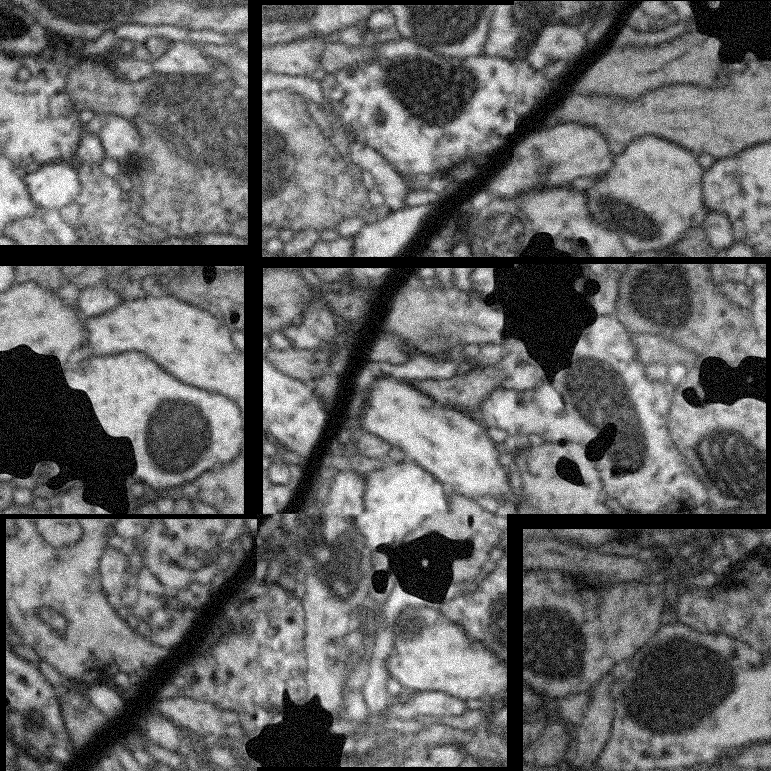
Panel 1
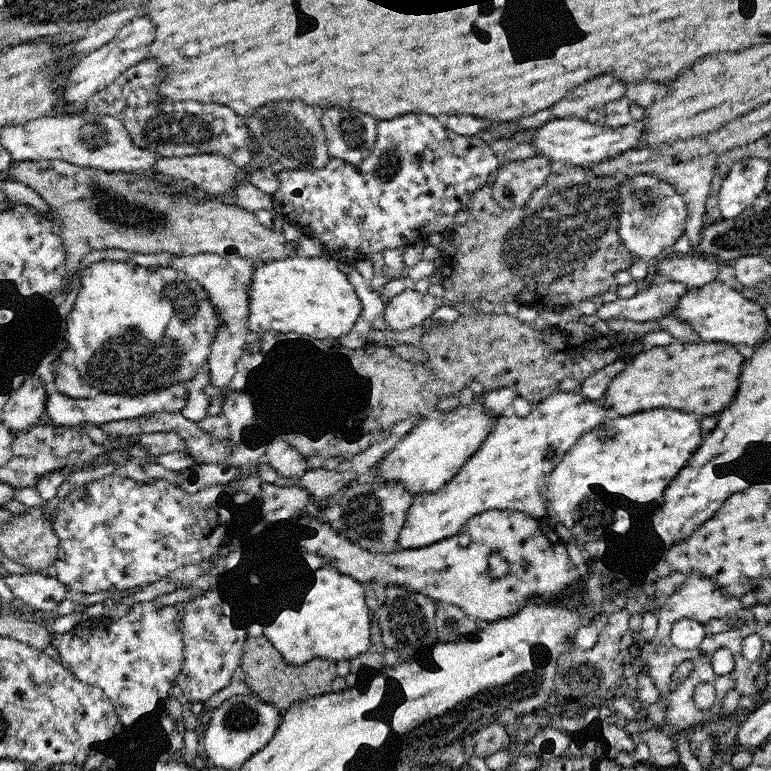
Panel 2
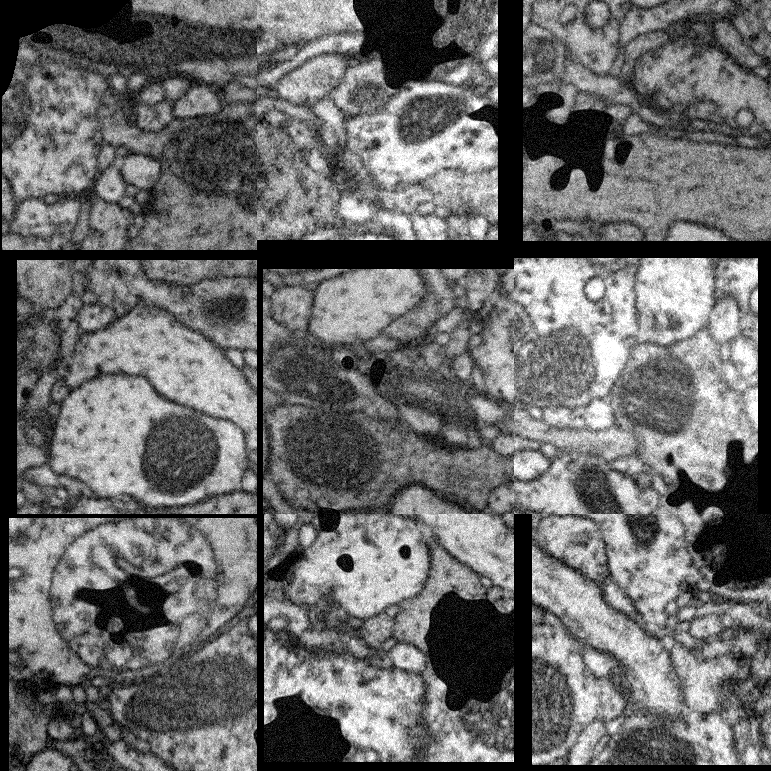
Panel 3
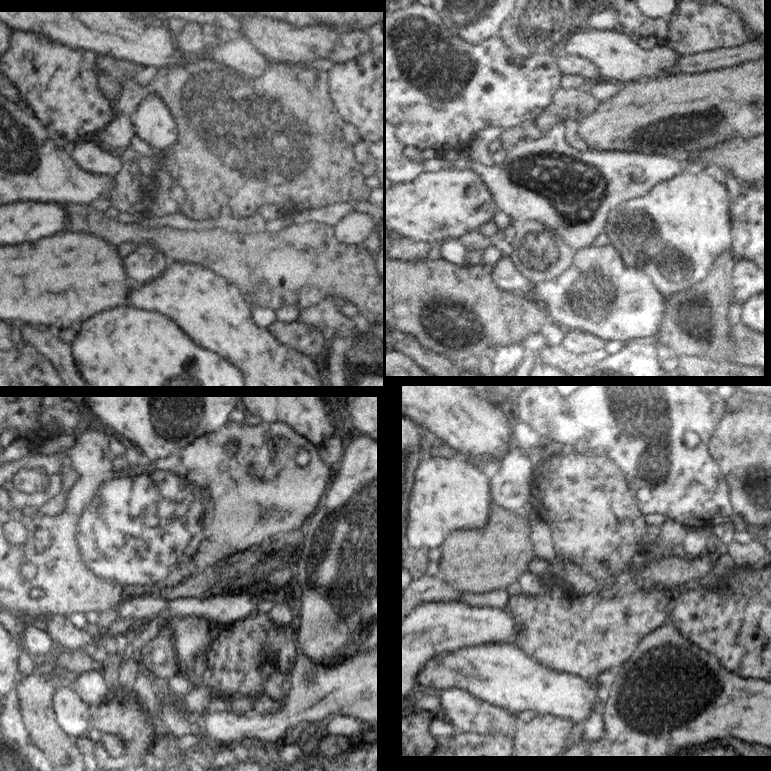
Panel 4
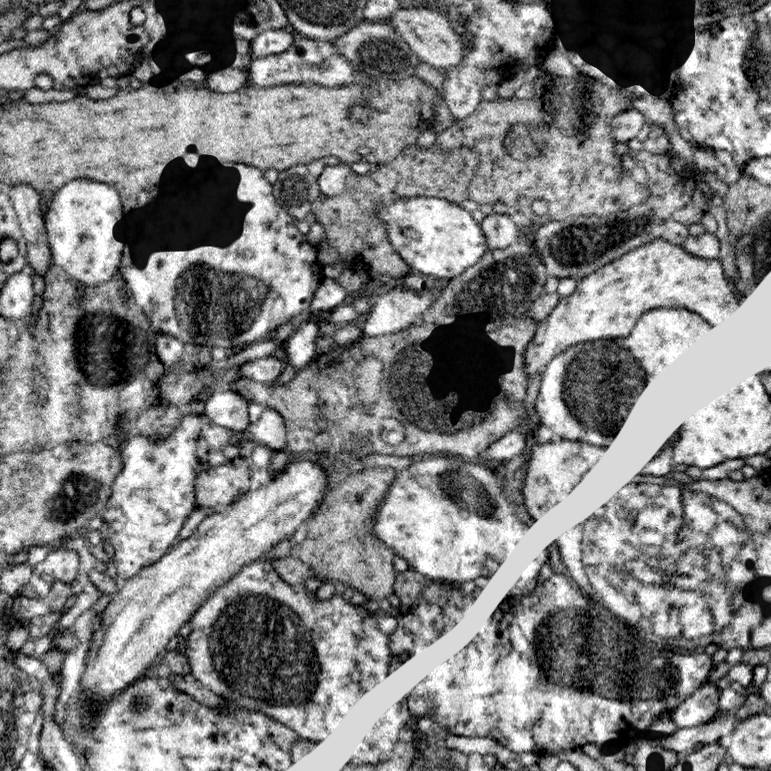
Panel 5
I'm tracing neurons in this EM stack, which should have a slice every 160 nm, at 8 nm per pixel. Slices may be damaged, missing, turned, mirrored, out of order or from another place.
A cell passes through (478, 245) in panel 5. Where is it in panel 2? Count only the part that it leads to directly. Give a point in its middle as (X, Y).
(310, 296)

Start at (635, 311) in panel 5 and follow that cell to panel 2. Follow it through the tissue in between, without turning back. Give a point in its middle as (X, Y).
(511, 471)

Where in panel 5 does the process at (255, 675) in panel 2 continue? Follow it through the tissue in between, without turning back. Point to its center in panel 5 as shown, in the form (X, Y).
(340, 549)

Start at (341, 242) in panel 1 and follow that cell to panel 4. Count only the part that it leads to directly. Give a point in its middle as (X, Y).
(355, 228)

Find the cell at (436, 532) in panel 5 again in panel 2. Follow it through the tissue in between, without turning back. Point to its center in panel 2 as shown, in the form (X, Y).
(325, 616)

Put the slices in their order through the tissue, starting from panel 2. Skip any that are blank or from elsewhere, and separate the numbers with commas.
2, 4, 1, 3, 5

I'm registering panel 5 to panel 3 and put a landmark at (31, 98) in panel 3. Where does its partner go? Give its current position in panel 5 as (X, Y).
(746, 52)

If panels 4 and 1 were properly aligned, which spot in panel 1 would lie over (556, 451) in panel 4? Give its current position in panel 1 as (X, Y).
(518, 448)

